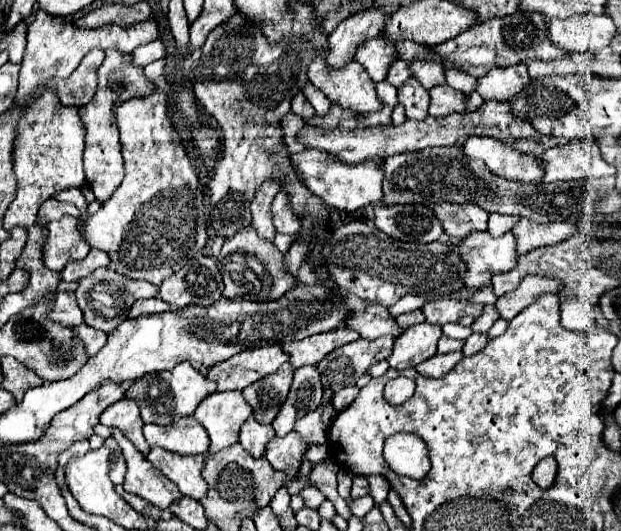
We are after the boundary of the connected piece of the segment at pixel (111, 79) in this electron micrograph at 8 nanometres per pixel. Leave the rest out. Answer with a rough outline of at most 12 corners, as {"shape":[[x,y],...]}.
{"shape":[[108,49],[80,107],[84,173],[100,203],[120,185],[116,101],[152,91],[130,55]]}

